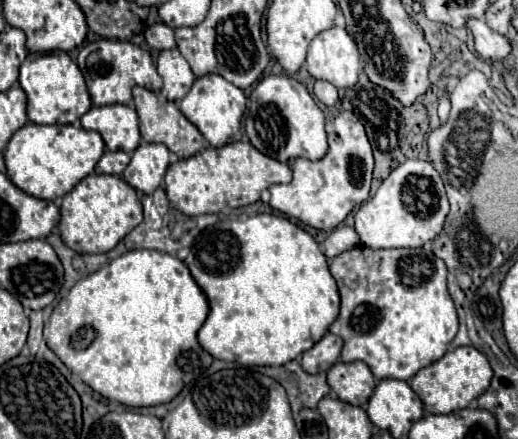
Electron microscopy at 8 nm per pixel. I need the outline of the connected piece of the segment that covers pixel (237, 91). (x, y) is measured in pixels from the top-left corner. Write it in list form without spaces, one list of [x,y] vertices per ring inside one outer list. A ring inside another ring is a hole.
[[[205,74],[193,82],[191,90],[181,100],[179,108],[187,116],[187,120],[199,128],[199,132],[207,138],[211,146],[223,146],[229,140],[239,138],[239,126],[245,112],[245,104],[247,104],[247,98],[241,88],[227,82],[219,74]]]

